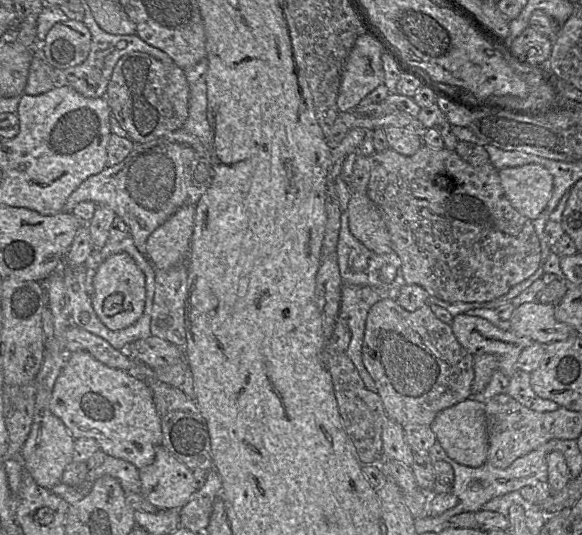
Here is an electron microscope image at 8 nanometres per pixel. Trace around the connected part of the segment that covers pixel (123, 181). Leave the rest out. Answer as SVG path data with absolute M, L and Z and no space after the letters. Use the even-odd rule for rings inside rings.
M181 127L153 141L135 144L122 162L107 166L100 173L85 179L68 197L62 211L71 213L75 205L82 201L110 208L126 223L135 246L146 256L148 237L179 208L196 206L212 185L214 176L201 140Z

